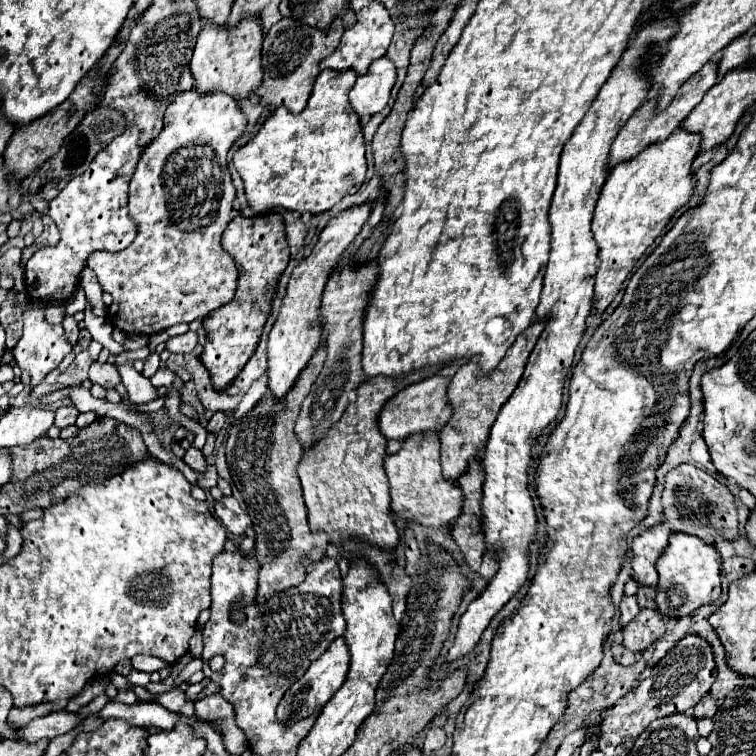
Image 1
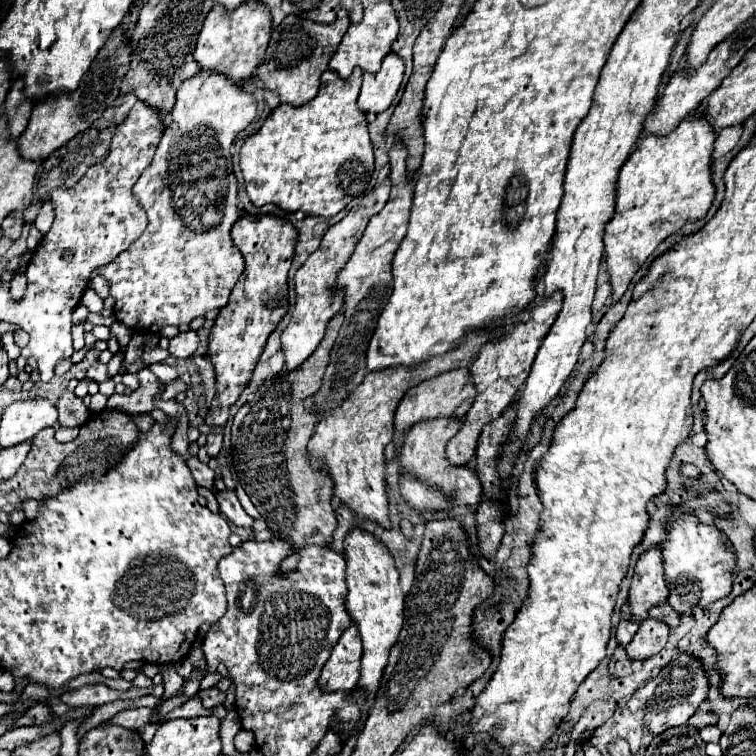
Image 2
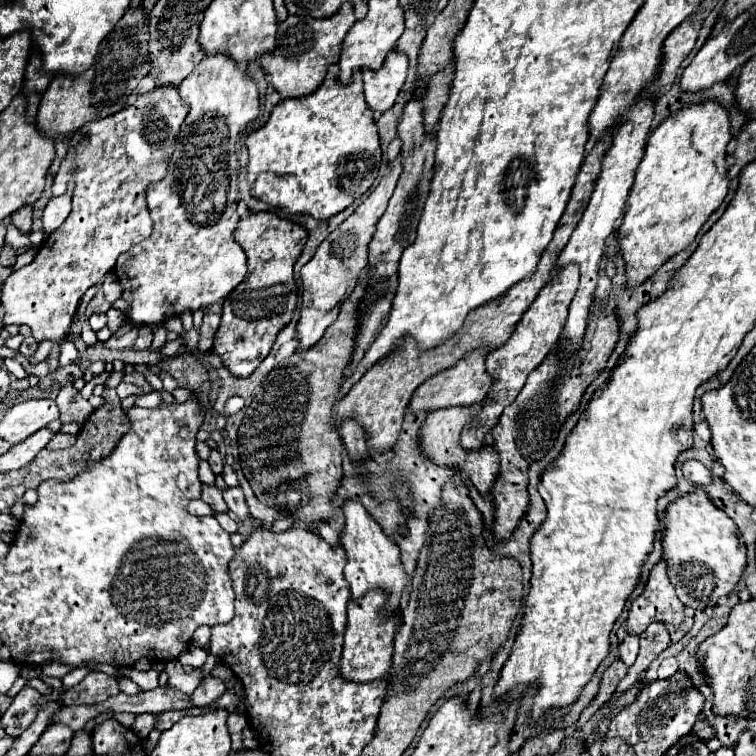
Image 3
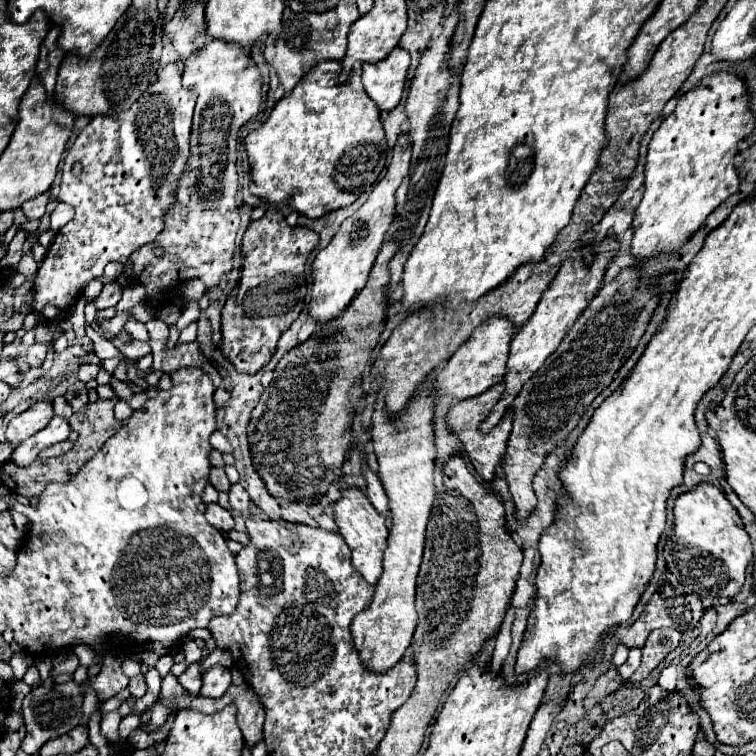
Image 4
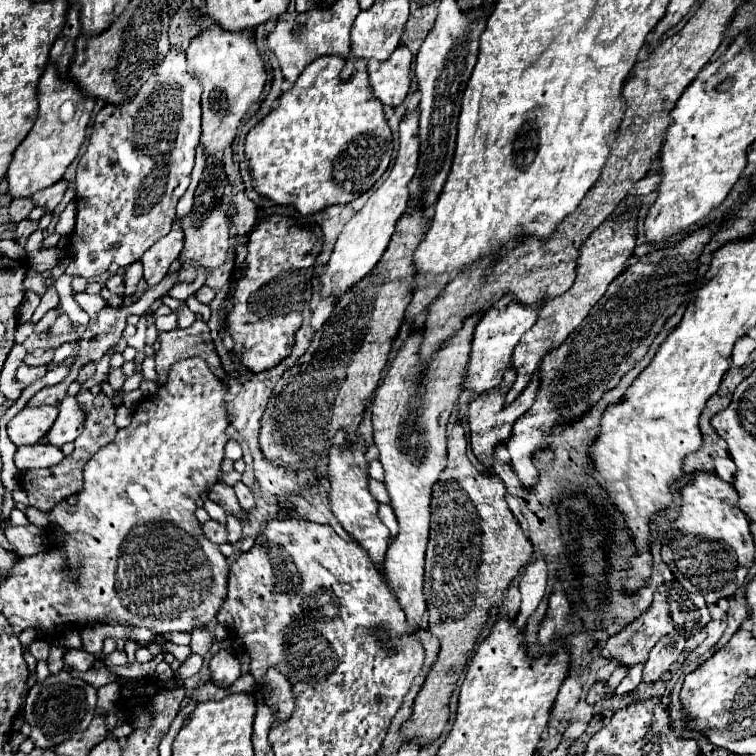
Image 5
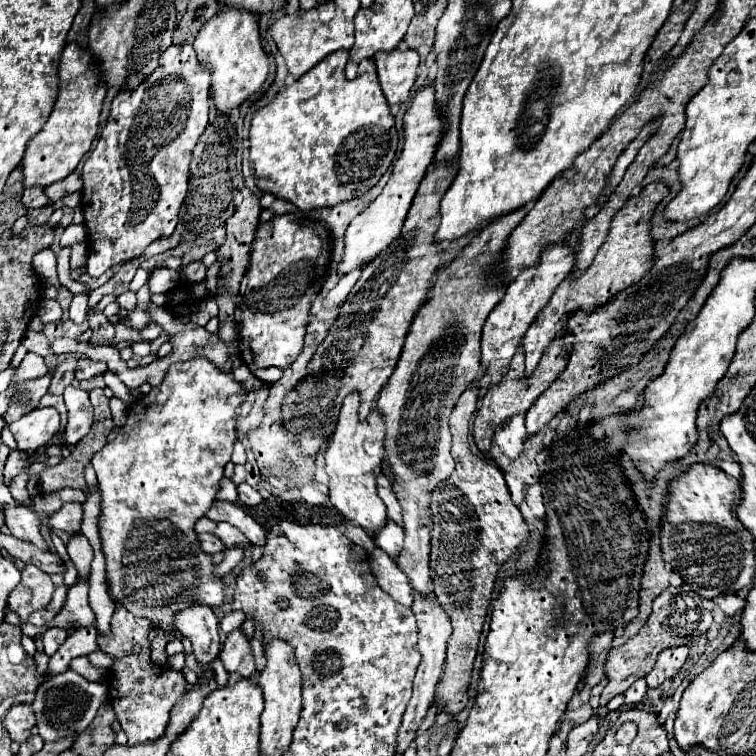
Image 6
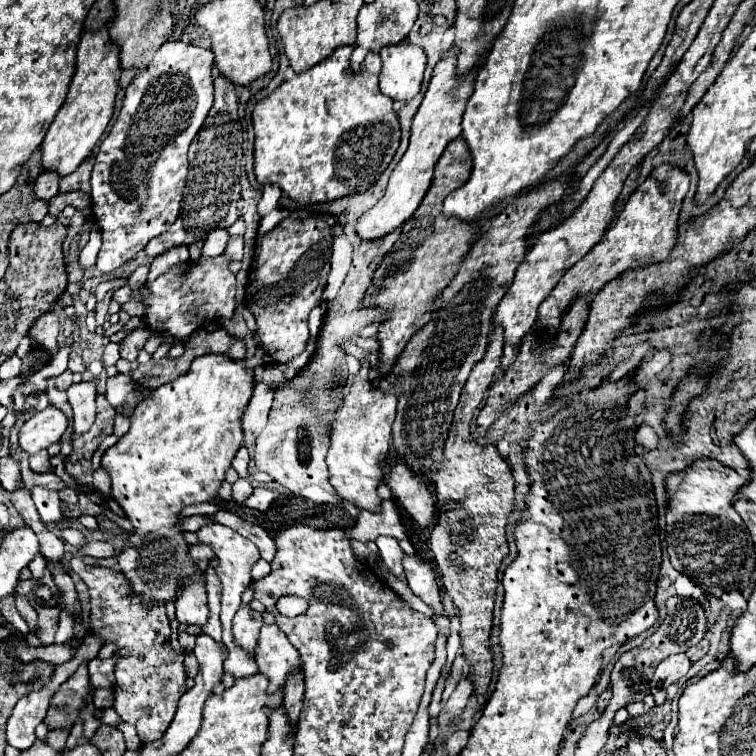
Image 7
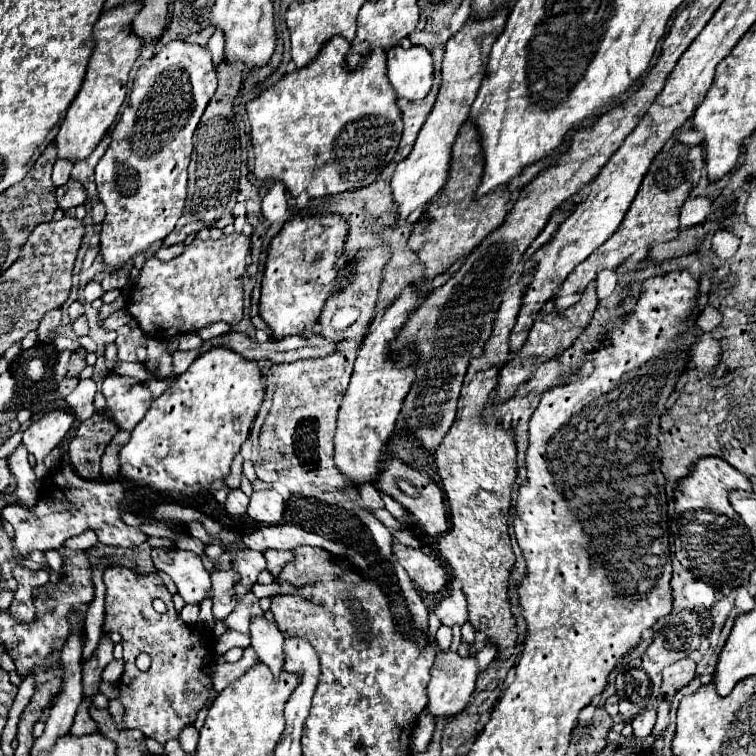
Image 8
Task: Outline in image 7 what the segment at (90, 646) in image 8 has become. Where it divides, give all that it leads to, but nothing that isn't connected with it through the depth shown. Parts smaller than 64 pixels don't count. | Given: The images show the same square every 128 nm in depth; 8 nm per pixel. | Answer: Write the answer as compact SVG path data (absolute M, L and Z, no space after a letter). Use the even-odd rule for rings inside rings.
M82 662L82 666L64 684L60 684L58 692L52 696L48 714L44 718L48 730L70 730L78 720L82 706L86 706L88 696L90 696L88 670L86 662Z

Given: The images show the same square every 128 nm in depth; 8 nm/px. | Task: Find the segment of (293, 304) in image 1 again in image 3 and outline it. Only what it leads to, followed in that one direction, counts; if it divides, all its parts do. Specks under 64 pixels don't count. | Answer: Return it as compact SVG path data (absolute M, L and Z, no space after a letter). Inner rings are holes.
M400 156L388 166L388 172L384 174L384 178L380 180L380 184L374 188L374 192L354 210L352 216L348 216L338 230L334 230L316 250L316 254L310 258L308 264L302 266L300 270L300 278L302 278L302 308L300 308L300 320L296 324L296 336L298 336L298 348L296 352L306 352L310 350L326 332L326 328L336 320L338 310L336 308L344 298L346 292L356 284L360 270L366 268L366 250L368 250L368 242L370 236L374 232L374 226L378 222L378 218L384 214L388 200L396 188L396 180L402 172L402 164L400 164Z

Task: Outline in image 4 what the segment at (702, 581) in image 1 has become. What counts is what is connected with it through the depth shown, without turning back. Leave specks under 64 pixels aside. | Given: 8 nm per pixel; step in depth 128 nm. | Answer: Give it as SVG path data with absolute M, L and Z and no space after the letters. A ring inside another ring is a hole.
M702 482L680 494L674 502L672 536L666 542L666 566L688 594L696 594L710 606L716 598L734 598L740 592L746 566L752 560L752 542L736 508L726 500L722 490Z

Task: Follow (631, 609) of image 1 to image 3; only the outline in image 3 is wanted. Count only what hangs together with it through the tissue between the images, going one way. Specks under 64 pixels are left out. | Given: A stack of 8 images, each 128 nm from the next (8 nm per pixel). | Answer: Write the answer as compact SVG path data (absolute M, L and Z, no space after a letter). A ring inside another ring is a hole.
M626 634L626 638L618 644L618 650L620 650L620 660L630 666L630 662L634 662L638 654L638 636Z

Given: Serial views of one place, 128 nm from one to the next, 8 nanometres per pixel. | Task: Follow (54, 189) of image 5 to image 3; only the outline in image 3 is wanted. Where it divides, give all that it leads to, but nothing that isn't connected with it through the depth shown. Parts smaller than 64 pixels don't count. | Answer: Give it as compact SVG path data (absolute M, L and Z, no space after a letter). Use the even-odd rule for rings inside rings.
M24 206L20 210L16 210L12 214L12 224L20 230L20 232L30 232L30 224L32 224L32 206Z

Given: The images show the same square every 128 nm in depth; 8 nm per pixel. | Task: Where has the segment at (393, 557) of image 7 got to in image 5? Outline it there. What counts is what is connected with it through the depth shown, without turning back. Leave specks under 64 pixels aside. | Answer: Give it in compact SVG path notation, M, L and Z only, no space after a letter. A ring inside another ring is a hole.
M380 504L378 514L380 514L380 520L382 520L382 522L388 526L390 536L396 536L396 534L398 534L398 522L396 522L396 516L394 516L392 508L390 508L388 504Z

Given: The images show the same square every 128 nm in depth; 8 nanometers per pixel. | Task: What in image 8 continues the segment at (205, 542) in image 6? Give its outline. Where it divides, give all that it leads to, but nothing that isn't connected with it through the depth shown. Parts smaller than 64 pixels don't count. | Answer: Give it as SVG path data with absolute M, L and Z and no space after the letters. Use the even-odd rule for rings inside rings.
M152 548L152 562L158 570L170 574L186 604L202 604L210 590L210 572L198 554Z

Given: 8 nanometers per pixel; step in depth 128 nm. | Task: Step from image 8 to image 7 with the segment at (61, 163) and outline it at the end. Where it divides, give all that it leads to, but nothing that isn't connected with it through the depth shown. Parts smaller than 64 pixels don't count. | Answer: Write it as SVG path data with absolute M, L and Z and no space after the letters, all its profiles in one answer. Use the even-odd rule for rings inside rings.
M44 172L36 178L34 182L34 192L36 192L36 198L42 198L42 200L50 200L52 196L56 196L58 192L58 180L60 176L56 172Z

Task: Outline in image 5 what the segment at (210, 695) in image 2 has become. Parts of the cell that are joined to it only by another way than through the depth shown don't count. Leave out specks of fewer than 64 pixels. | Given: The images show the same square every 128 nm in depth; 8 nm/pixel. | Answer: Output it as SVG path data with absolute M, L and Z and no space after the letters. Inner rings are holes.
M226 650L216 652L212 656L212 660L210 660L210 680L214 684L230 686L238 678L240 678L240 664L238 664L238 660L230 652L226 652Z

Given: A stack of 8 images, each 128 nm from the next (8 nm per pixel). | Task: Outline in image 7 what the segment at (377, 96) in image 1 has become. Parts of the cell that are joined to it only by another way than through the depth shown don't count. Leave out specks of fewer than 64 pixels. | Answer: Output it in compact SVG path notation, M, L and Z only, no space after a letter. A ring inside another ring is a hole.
M394 44L380 50L380 90L392 100L408 102L420 92L426 68L426 54L412 44Z

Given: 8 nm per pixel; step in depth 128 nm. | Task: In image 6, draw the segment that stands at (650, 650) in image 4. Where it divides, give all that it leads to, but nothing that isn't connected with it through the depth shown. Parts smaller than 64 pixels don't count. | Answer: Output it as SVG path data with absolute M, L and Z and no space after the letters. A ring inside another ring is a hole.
M678 646L678 648L672 648L672 650L662 650L662 654L658 654L656 668L646 676L648 678L648 686L650 688L660 686L666 678L670 678L670 674L674 670L678 670L684 664L686 656L688 656L688 646Z

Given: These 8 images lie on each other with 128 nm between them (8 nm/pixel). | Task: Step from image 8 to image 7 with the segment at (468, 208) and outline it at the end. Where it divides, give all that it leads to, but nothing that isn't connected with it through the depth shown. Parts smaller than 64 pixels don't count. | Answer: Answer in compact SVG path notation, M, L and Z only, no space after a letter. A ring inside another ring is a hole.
M458 136L446 146L444 154L440 156L426 198L420 202L418 210L410 216L410 220L402 226L400 238L396 240L392 250L382 258L380 266L374 272L368 292L360 302L364 308L384 310L382 314L384 318L378 322L378 334L376 334L376 340L380 344L380 362L376 368L378 378L372 380L372 388L378 388L380 376L392 370L408 338L416 334L416 330L420 330L426 322L430 322L432 304L436 302L438 294L446 288L446 284L454 278L458 264L462 262L464 254L470 250L470 244L478 234L472 224L460 222L456 218L446 218L442 214L442 200L466 182L470 170L472 170L472 158L468 146Z

